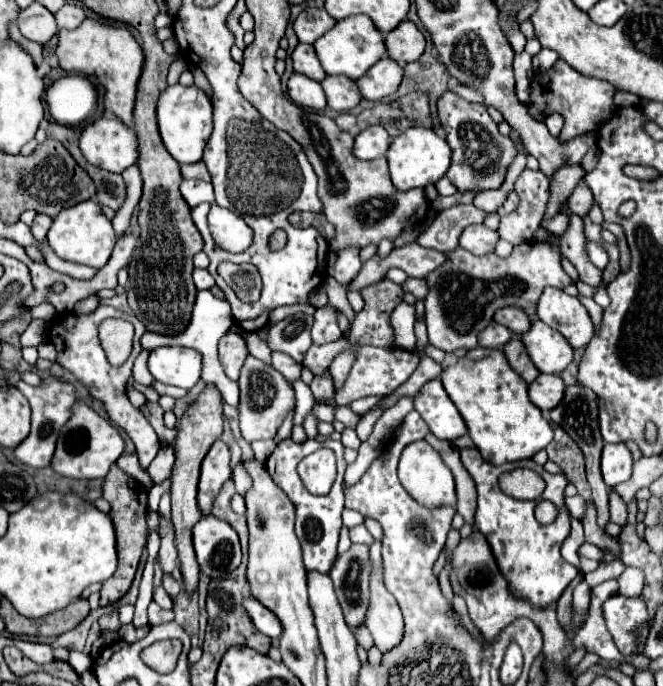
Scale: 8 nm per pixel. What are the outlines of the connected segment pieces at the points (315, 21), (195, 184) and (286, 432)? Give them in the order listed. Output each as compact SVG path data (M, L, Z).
M306 8L294 22L294 32L300 42L312 44L316 42L324 32L328 32L336 20L324 10L324 8Z
M184 180L180 186L180 192L184 196L184 200L188 202L190 208L202 204L202 202L212 202L214 200L214 192L212 192L212 184L210 182L198 182L198 180Z
M292 410L292 412L288 412L286 419L278 429L278 432L274 437L274 441L277 444L278 442L281 442L282 440L289 438L291 436L291 430L293 427L293 423L292 423L293 418L294 418L294 410Z

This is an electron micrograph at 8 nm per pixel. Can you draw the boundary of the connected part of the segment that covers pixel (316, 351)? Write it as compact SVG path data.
M338 338L336 342L330 342L330 344L322 344L322 346L316 346L312 344L302 360L302 366L308 368L314 376L320 376L320 374L326 374L330 370L330 362L344 350L352 348L348 338Z

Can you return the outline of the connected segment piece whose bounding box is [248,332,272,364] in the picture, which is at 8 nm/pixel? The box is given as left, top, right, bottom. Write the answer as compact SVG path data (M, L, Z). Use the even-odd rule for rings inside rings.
M250 332L248 334L248 350L250 350L252 356L258 356L258 360L262 360L264 364L272 364L270 362L270 352L272 350L258 338L256 332Z

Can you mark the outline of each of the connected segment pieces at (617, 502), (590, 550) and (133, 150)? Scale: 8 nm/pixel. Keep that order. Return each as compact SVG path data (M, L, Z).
M610 490L610 520L620 526L626 524L626 502L614 490Z
M582 544L582 546L578 548L578 556L582 556L582 558L590 558L590 560L600 560L600 558L602 558L600 548L594 546L594 544Z
M98 118L80 136L84 158L108 172L122 174L138 162L138 138L134 128L118 118Z

